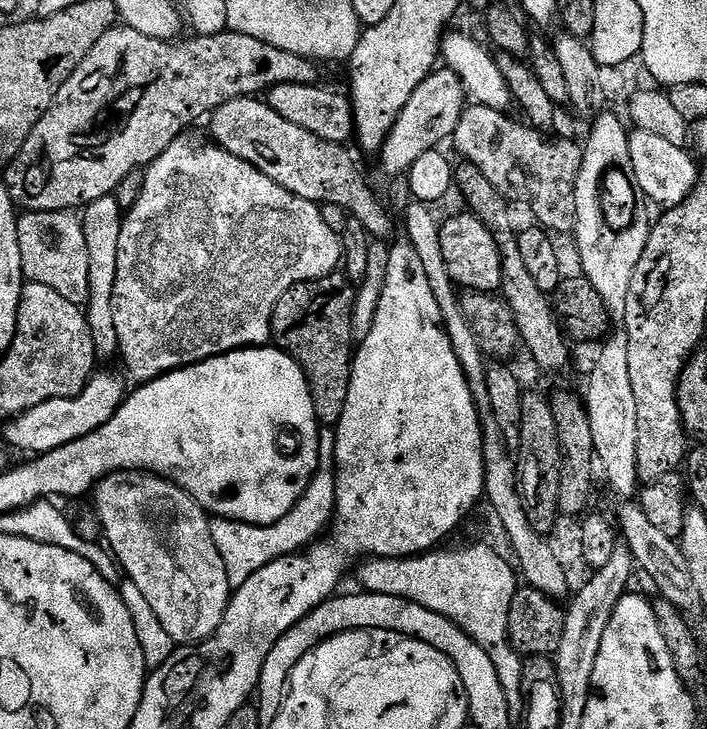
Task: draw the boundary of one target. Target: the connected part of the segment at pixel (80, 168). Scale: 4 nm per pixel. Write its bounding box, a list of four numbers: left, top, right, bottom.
[3,26,321,212]

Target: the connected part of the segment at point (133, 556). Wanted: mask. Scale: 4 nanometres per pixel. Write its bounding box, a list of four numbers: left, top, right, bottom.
[94,472,234,646]

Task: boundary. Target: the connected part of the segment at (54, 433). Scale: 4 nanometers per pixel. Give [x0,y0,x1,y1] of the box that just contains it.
[4,371,126,454]

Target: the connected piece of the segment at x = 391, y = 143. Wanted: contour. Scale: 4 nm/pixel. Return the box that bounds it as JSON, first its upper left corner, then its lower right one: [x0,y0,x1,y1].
[378,66,466,178]

